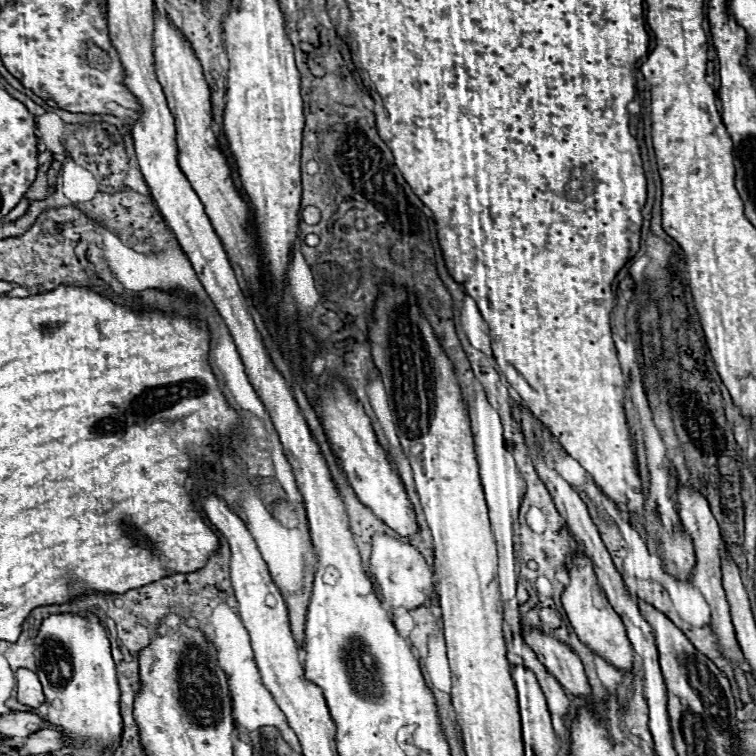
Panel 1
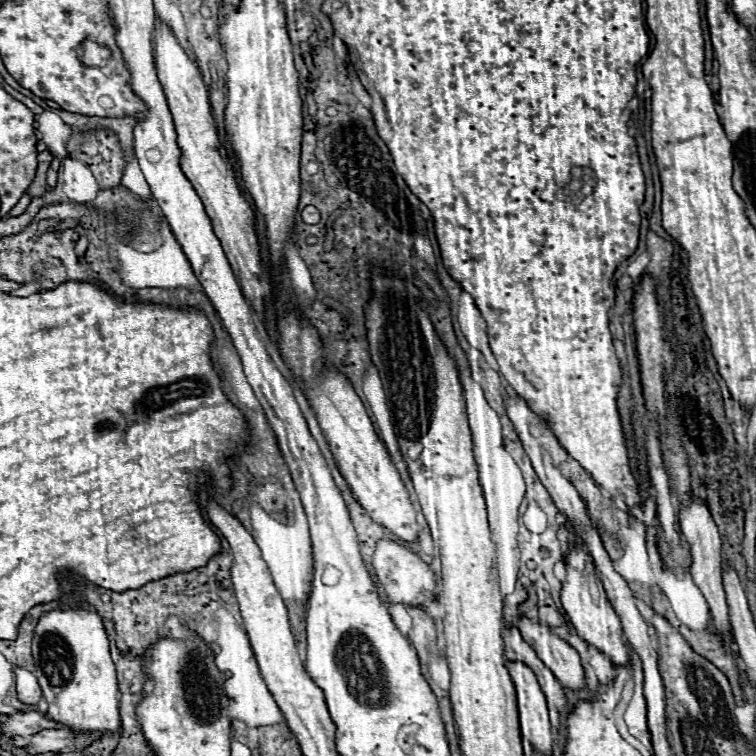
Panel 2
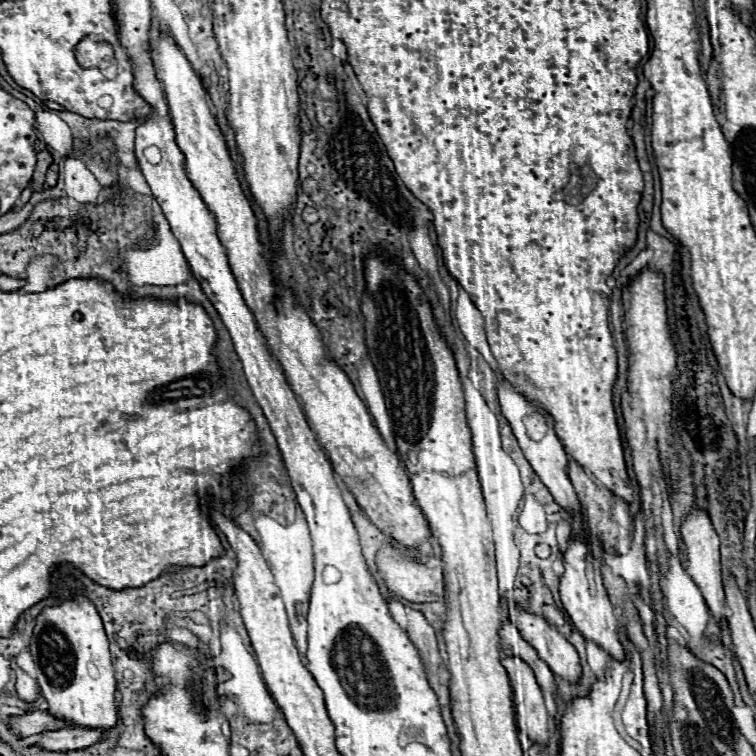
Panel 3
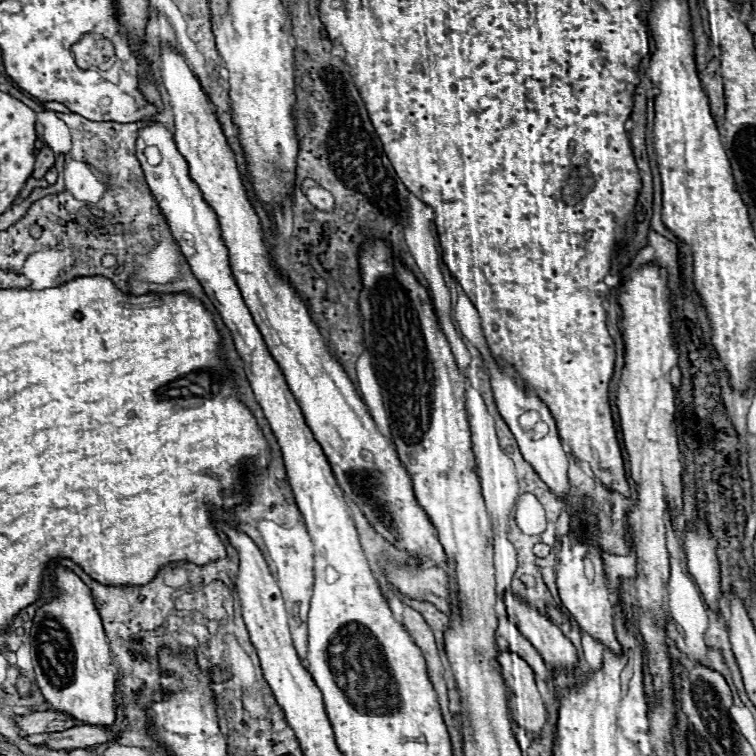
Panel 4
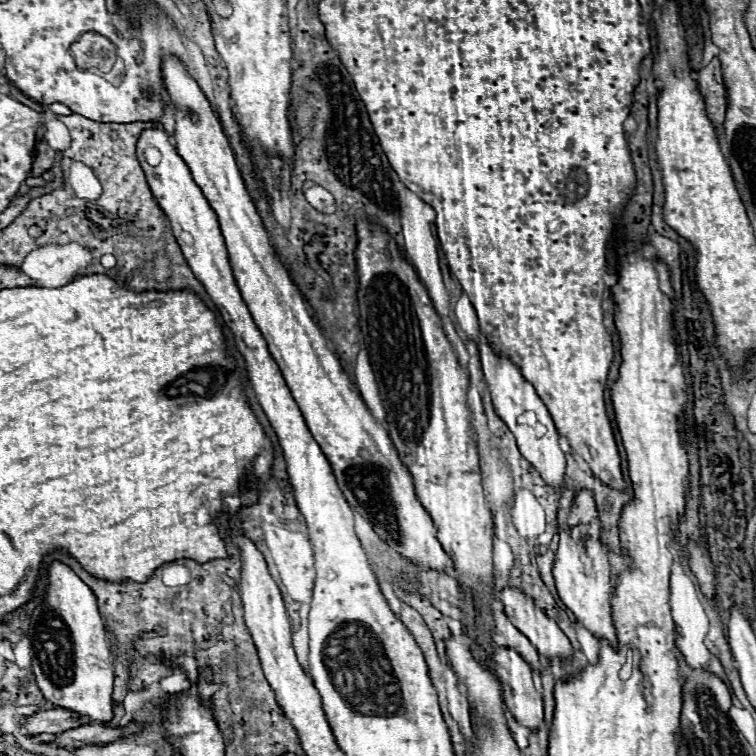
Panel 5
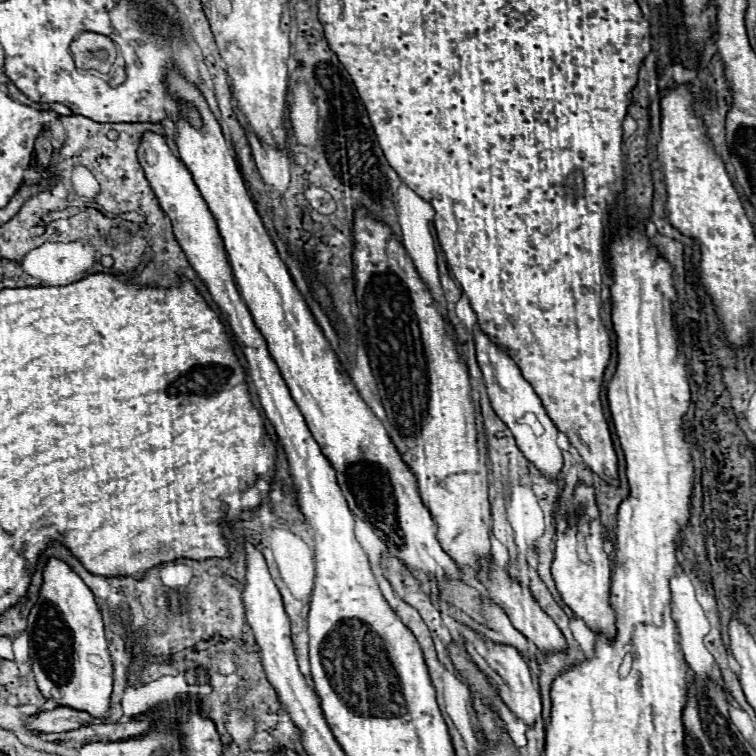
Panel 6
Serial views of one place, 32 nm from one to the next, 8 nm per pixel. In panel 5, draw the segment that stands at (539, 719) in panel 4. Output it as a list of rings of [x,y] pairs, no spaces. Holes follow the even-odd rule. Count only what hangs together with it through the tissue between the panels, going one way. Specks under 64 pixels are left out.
[[[494,648],[490,660],[490,668],[502,684],[506,708],[522,726],[536,730],[544,722],[544,702],[534,688],[532,668],[510,648]]]

